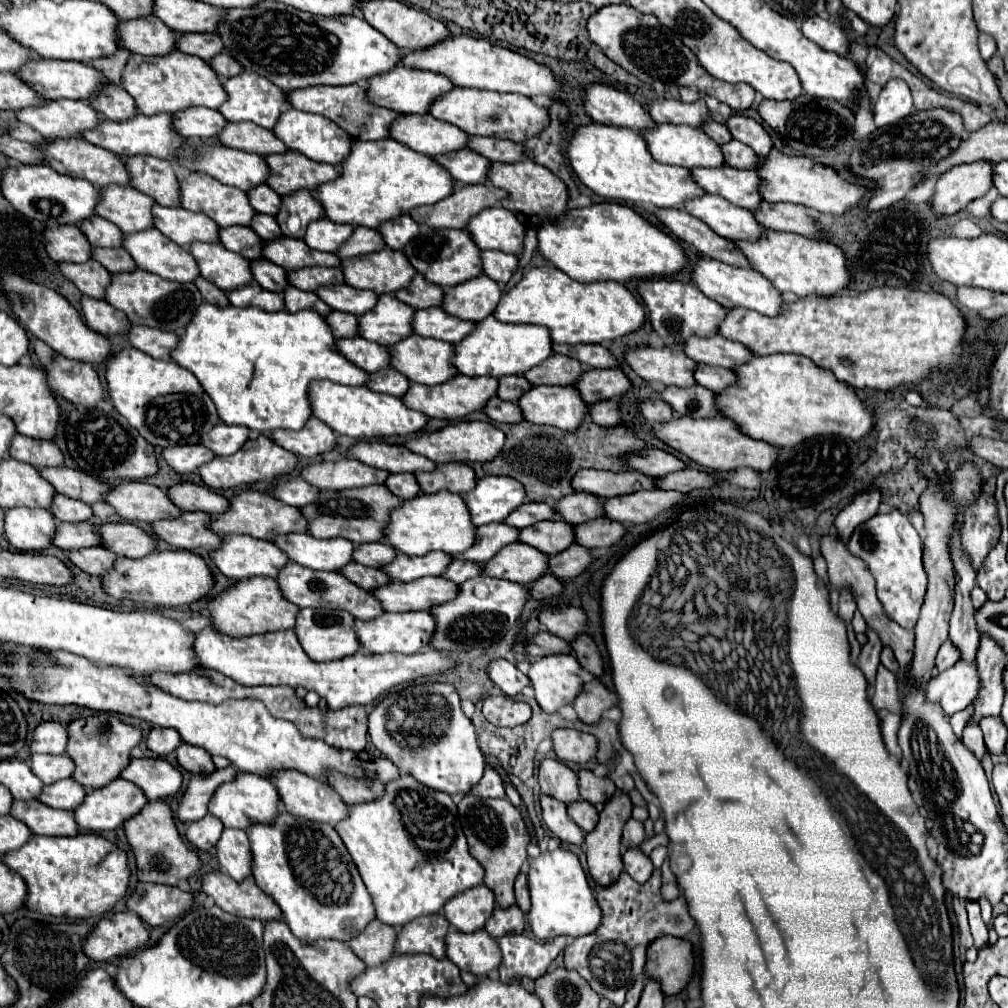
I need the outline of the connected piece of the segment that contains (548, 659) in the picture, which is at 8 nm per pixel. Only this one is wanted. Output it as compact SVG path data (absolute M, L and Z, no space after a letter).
M558 654L558 656L544 656L536 662L532 662L528 678L532 682L532 688L536 692L536 700L544 712L558 712L560 706L572 704L576 700L576 694L580 692L580 686L584 686L580 672L580 662L576 662L574 654Z

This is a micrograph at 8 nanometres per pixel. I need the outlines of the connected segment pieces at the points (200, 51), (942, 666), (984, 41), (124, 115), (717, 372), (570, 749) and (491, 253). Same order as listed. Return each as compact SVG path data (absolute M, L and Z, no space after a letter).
M182 34L178 40L178 50L198 56L210 62L216 54L224 52L224 42L220 42L220 34Z
M946 640L946 642L940 646L940 650L938 650L938 656L936 656L936 670L938 670L938 672L948 670L948 668L952 668L956 662L958 662L958 650L954 648L952 642Z
M980 34L980 40L978 40L978 46L980 46L980 54L984 60L990 60L996 52L996 42L992 36L988 34Z
M106 86L98 96L90 98L90 104L108 120L130 120L138 114L134 98L122 86Z
M698 364L696 368L696 382L712 392L720 392L726 390L728 386L732 386L732 382L736 382L736 374L728 368L720 368L720 366L706 366L706 364Z
M560 728L552 732L552 742L554 742L554 752L558 760L562 762L576 762L576 764L586 764L596 758L598 752L598 740L580 730L568 730Z
M486 250L482 254L482 264L484 264L484 274L502 286L518 270L518 258L514 254L504 254L496 250Z

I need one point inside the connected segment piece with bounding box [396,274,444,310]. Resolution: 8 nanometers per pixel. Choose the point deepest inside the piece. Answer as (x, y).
(421, 294)

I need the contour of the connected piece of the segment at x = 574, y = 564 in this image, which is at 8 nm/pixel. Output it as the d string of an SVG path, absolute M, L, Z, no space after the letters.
M572 544L570 548L566 548L564 552L560 552L556 556L550 556L550 572L564 580L580 576L592 564L594 564L592 550L584 550L576 544Z

